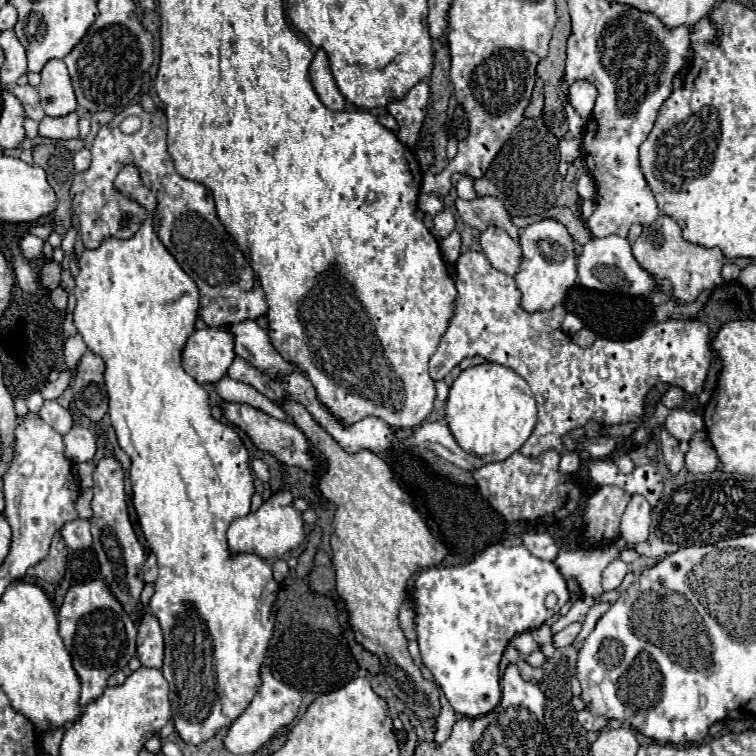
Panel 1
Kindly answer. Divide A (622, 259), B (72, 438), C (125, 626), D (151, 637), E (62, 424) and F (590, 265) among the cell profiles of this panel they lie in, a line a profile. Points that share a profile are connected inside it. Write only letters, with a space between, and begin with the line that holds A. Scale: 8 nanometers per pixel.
A F
B
C
D
E

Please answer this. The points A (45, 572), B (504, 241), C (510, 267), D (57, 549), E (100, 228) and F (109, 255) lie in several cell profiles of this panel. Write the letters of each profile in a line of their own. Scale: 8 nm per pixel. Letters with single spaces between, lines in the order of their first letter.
A D
B C
E
F

